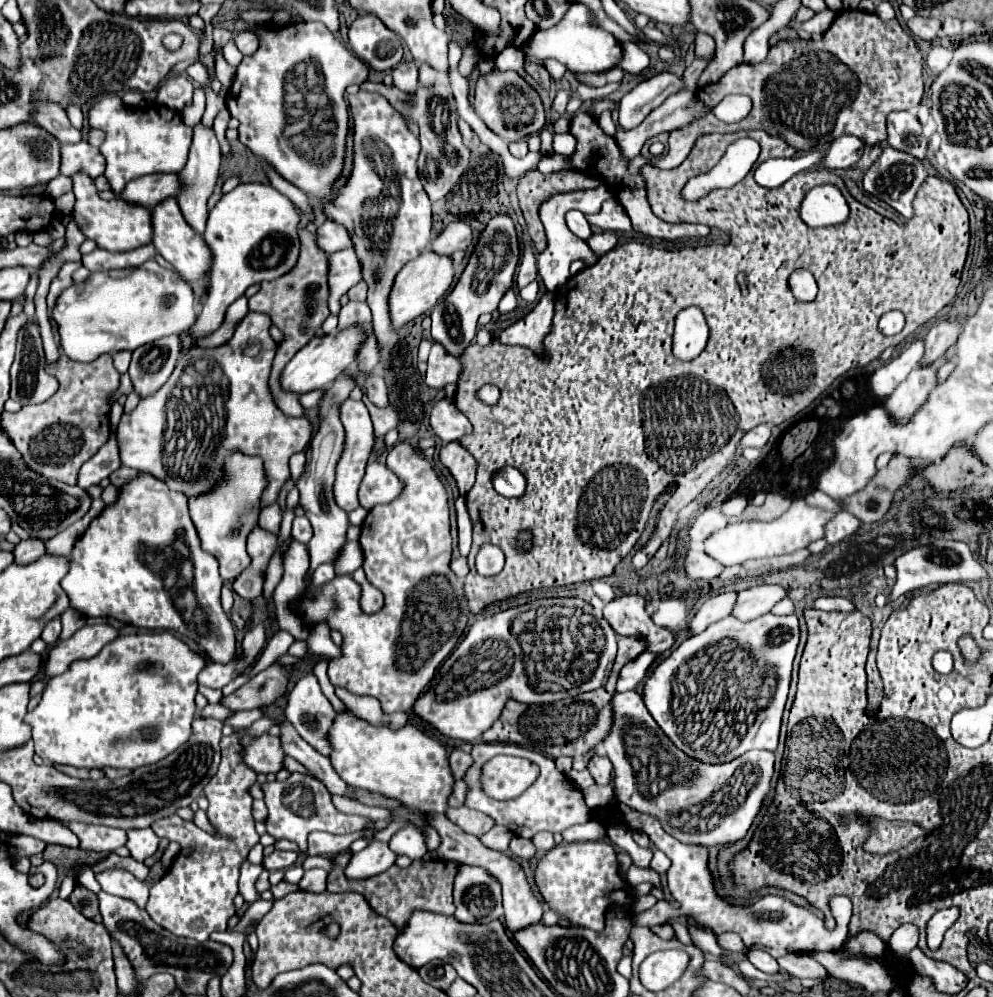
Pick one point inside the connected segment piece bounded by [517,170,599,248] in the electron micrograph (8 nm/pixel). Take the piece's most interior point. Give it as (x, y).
(534, 187)

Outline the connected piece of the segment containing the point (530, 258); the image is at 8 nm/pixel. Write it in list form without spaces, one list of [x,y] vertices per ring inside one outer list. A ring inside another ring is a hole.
[[[525,240],[525,250],[523,250],[523,256],[521,256],[521,266],[519,266],[519,274],[517,274],[517,286],[523,288],[533,280],[537,280],[535,256],[533,256],[533,250],[529,246],[529,240]]]

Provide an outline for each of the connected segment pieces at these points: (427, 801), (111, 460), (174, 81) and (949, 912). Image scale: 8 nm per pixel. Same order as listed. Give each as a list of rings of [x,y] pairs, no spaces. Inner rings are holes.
[[[351,712],[337,714],[335,726],[331,728],[331,744],[333,752],[329,760],[337,774],[349,782],[349,786],[381,792],[389,798],[397,798],[405,806],[405,810],[399,810],[399,814],[405,816],[411,826],[399,830],[389,840],[391,850],[395,854],[405,854],[411,860],[423,858],[427,852],[425,836],[421,830],[417,830],[417,826],[425,826],[421,816],[425,812],[443,814],[447,808],[447,796],[453,786],[445,746],[413,724],[405,724],[401,730],[375,728],[365,720],[355,718]]]
[[[111,432],[109,440],[99,448],[99,452],[81,466],[77,486],[81,486],[81,488],[97,486],[103,478],[107,478],[117,468],[121,468],[121,458],[119,458],[115,432]]]
[[[171,76],[161,84],[161,88],[158,88],[157,103],[181,112],[183,106],[191,102],[191,96],[193,96],[191,80],[187,80],[185,76]]]
[[[957,906],[943,908],[929,918],[929,922],[927,922],[927,944],[929,944],[931,950],[939,948],[939,944],[943,940],[943,932],[947,932],[957,918],[959,918],[959,908]]]

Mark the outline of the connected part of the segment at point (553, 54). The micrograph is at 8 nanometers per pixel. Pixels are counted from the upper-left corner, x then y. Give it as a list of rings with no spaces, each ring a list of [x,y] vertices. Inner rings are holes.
[[[571,4],[567,18],[563,18],[559,26],[533,34],[527,50],[535,58],[557,58],[571,72],[605,72],[615,68],[623,58],[621,44],[593,22],[593,12],[583,4]]]

